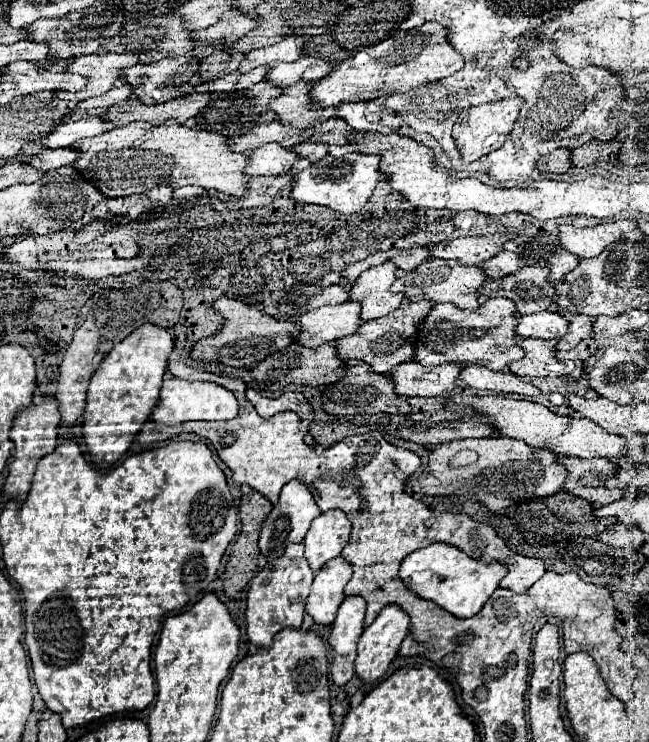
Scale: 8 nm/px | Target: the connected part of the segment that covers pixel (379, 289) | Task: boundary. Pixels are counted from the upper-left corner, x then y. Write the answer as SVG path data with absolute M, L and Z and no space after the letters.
M395 263L375 265L359 275L355 285L351 287L351 299L363 305L361 309L363 321L385 317L401 305L405 295L389 291L395 279L397 279Z

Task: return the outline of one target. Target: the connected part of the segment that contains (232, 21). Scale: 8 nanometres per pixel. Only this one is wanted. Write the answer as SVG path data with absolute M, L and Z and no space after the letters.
M233 9L227 15L223 15L223 19L217 25L211 25L203 31L193 31L191 37L197 43L205 43L205 45L233 45L257 25L259 25L259 17L249 17L247 13Z

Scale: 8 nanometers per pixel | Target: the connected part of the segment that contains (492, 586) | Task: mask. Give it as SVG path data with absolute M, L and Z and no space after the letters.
M433 543L419 551L413 551L411 555L407 555L407 559L403 559L399 571L399 577L409 585L413 593L437 603L439 607L457 617L477 615L505 575L507 565L503 565L503 561L495 563L477 561L471 559L467 553L459 551L455 545L445 543Z

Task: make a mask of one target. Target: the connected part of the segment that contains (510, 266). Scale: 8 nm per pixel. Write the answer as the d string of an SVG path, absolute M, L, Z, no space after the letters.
M501 251L487 263L481 263L481 267L483 267L483 271L487 271L487 275L491 279L503 279L521 269L521 259L513 251Z

